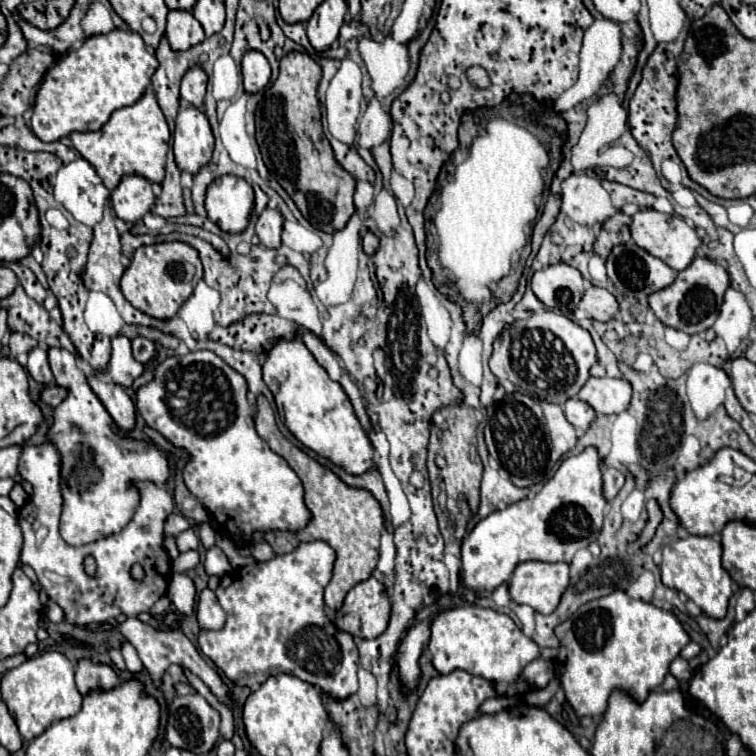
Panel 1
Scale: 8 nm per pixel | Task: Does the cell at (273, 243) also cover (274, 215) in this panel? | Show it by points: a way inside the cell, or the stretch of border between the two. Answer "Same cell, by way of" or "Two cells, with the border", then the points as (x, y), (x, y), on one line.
Same cell, by way of (274, 229)

